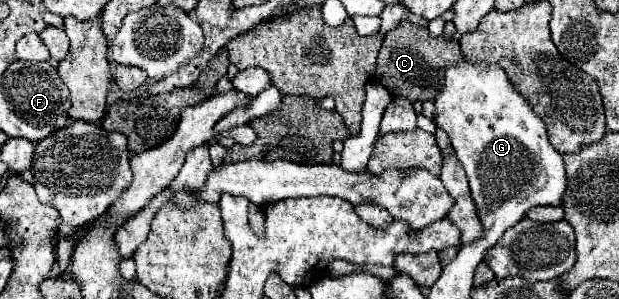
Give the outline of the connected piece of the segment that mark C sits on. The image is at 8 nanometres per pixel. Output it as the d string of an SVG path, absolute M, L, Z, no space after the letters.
M402 21L396 29L384 35L378 63L376 63L376 77L382 87L390 91L392 97L406 97L414 101L432 101L438 91L442 89L444 71L448 65L462 59L462 51L458 41L446 37L432 37L428 27L412 25L410 21Z

